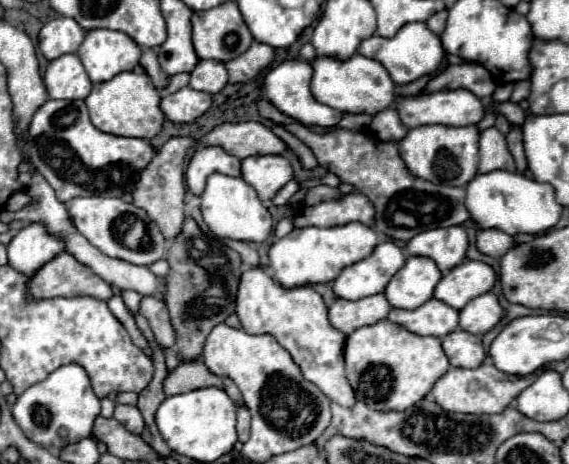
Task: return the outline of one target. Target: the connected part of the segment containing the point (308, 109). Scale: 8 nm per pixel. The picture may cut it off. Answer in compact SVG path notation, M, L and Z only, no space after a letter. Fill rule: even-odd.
M288 59L282 61L280 65L276 65L274 69L270 69L262 81L262 93L260 99L262 101L270 101L280 113L304 123L304 125L318 125L318 127L334 127L340 123L342 113L318 103L312 93L310 93L310 77L312 77L312 67L308 61L300 61L300 59Z

